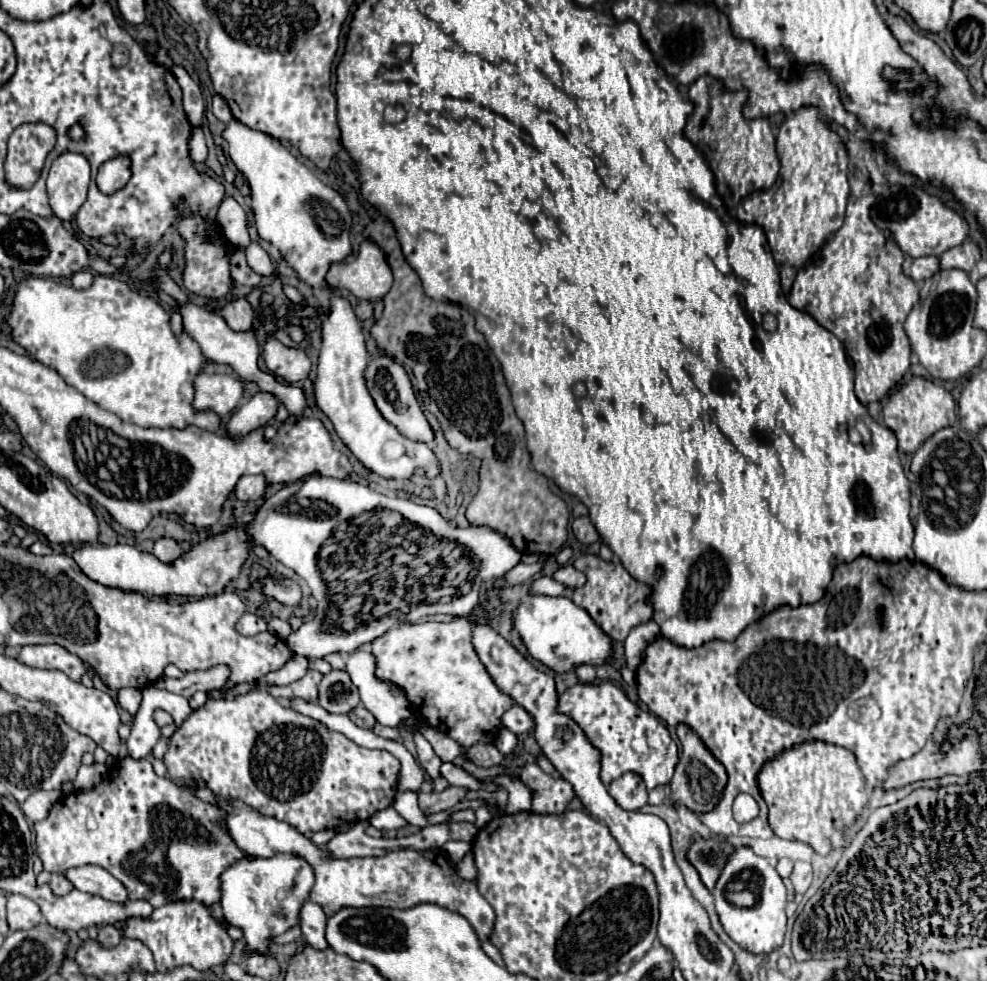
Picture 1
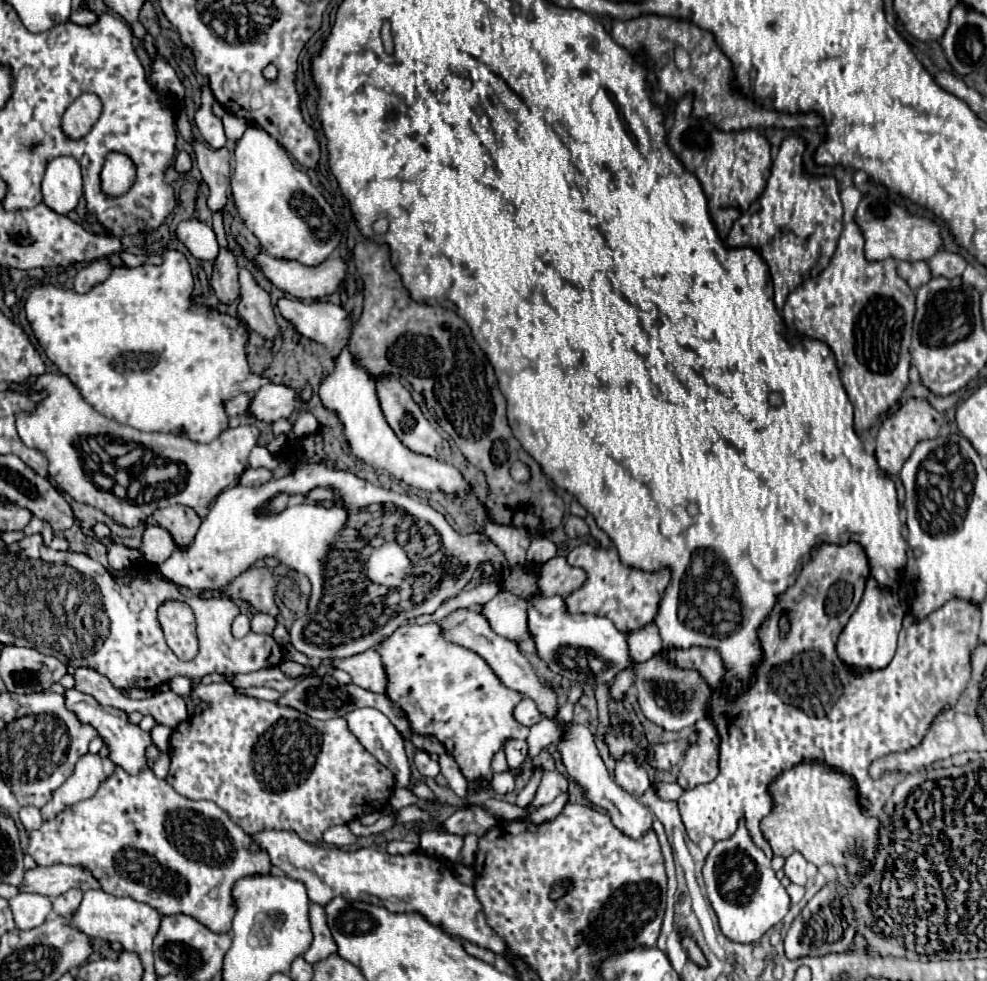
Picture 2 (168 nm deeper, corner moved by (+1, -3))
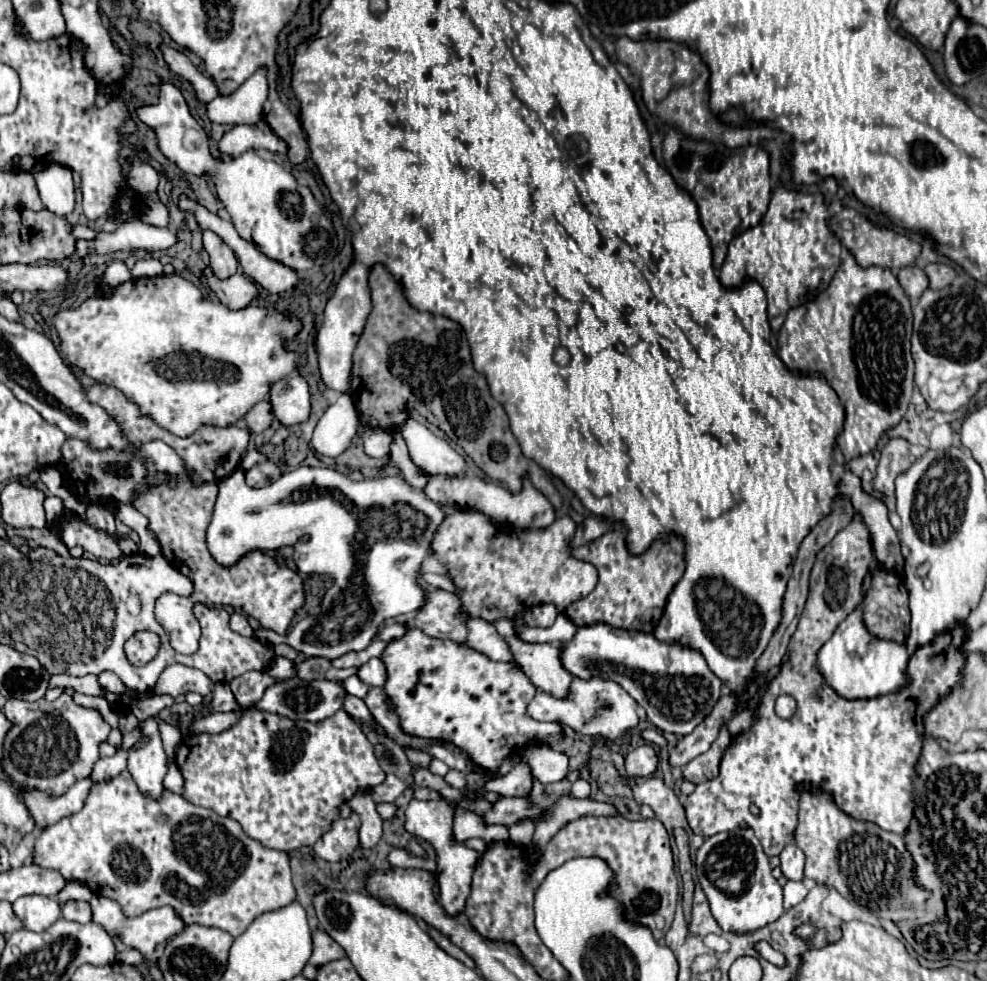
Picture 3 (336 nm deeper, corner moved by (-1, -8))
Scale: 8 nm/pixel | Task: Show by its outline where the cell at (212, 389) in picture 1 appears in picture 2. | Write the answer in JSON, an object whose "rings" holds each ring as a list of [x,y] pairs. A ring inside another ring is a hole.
{"rings":[[[245,393],[233,397],[231,401],[225,403],[227,415],[229,415],[229,417],[235,417],[235,415],[245,415],[245,413],[249,413],[249,403],[251,403],[251,399],[249,399],[249,395],[245,395]]]}

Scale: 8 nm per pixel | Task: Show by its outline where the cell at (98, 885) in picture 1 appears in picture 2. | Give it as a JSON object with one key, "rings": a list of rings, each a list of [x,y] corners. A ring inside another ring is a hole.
{"rings":[[[57,863],[57,865],[49,865],[49,867],[27,869],[25,877],[19,885],[19,891],[39,893],[49,899],[55,899],[57,895],[61,895],[73,887],[77,887],[81,891],[101,889],[101,885],[97,885],[97,879],[87,869]]]}

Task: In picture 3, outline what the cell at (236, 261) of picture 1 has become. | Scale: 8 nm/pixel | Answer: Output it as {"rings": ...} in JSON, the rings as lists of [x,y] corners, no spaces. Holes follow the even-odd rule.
{"rings":[[[211,272],[207,274],[211,290],[219,296],[221,304],[225,304],[229,310],[243,310],[253,304],[253,300],[259,296],[257,286],[247,280],[243,274],[235,274],[227,280],[215,278]]]}

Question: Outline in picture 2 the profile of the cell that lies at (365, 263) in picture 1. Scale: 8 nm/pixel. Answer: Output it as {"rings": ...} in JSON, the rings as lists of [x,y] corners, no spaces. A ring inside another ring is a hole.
{"rings":[[[265,251],[257,253],[255,255],[255,263],[259,267],[259,271],[281,291],[293,295],[295,299],[319,299],[319,297],[325,297],[325,295],[331,295],[333,291],[337,291],[339,287],[343,287],[345,283],[345,275],[347,275],[347,263],[343,259],[333,259],[333,261],[323,261],[321,265],[315,265],[315,267],[307,267],[307,265],[301,265],[297,261],[289,261],[289,259],[277,259],[277,257],[271,257],[267,255]]]}

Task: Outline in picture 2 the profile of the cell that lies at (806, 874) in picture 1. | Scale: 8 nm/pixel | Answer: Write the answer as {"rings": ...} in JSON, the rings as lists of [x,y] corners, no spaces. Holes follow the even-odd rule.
{"rings":[[[791,853],[787,859],[785,859],[785,865],[783,865],[783,871],[785,875],[797,883],[797,885],[805,885],[805,867],[807,867],[807,861],[801,853]]]}

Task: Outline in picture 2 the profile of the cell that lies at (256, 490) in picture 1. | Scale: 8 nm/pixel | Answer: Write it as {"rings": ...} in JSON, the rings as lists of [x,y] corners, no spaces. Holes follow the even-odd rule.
{"rings":[[[259,467],[259,469],[245,469],[239,483],[249,485],[249,487],[257,487],[257,485],[263,485],[265,481],[271,481],[271,479],[273,479],[273,473],[265,467]]]}

